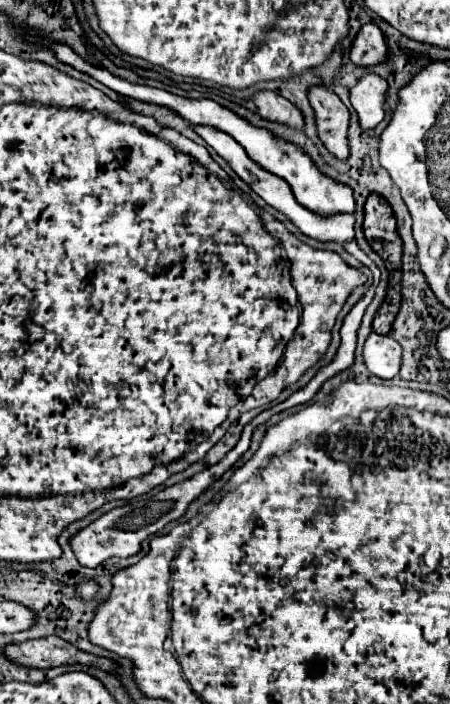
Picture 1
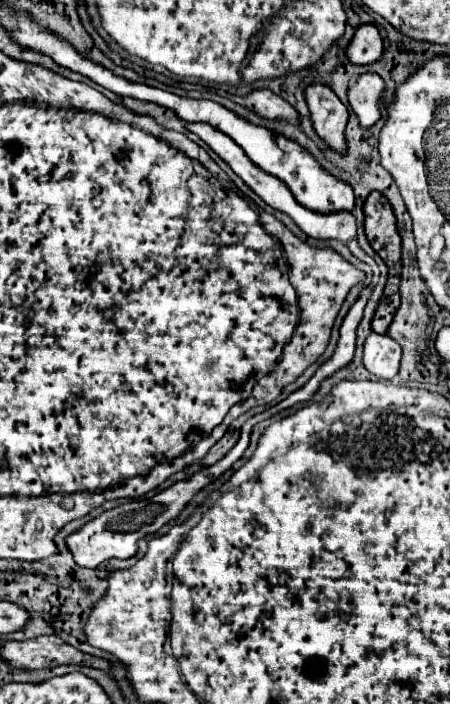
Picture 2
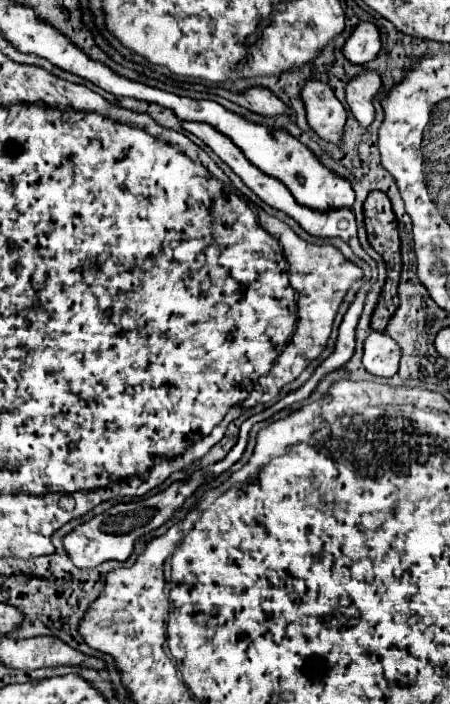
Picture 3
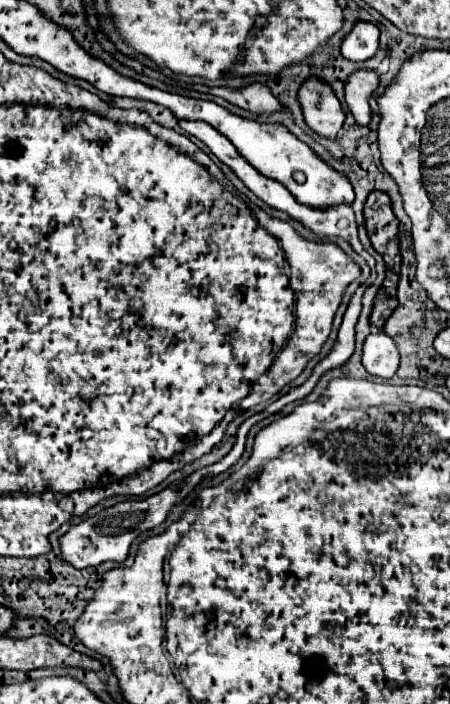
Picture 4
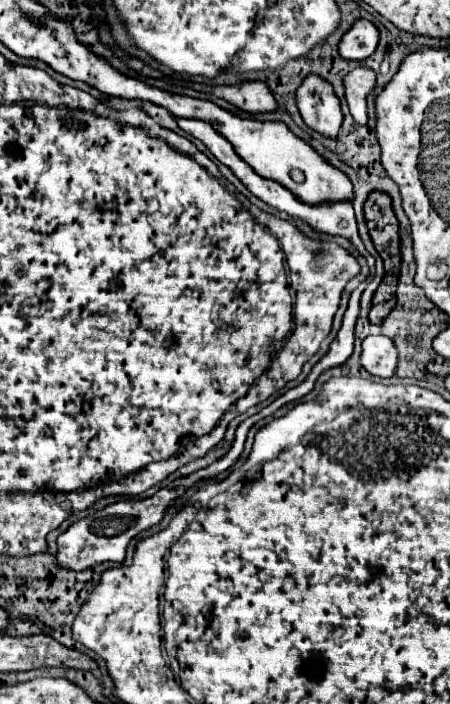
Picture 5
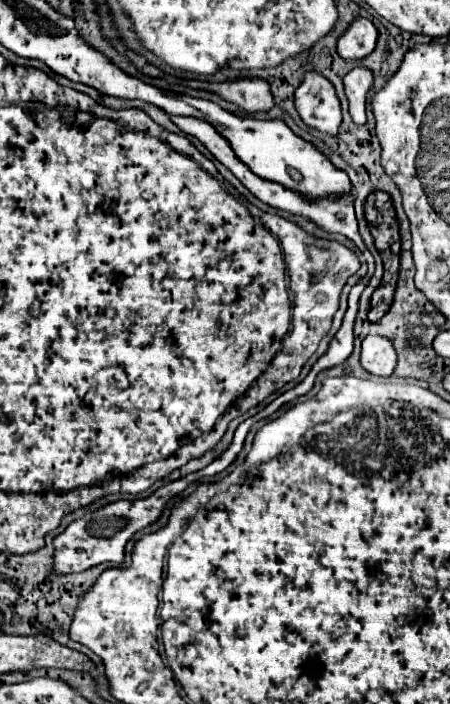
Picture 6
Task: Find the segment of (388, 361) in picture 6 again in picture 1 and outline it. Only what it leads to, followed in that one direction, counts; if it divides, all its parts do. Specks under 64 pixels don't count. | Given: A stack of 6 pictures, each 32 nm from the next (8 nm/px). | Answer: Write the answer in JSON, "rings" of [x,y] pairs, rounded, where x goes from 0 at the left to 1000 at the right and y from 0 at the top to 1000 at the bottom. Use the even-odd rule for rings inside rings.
{"rings":[[[827,472],[809,489],[809,517],[813,523],[849,537],[849,540],[871,540],[893,514],[893,494],[871,477],[844,477]]]}

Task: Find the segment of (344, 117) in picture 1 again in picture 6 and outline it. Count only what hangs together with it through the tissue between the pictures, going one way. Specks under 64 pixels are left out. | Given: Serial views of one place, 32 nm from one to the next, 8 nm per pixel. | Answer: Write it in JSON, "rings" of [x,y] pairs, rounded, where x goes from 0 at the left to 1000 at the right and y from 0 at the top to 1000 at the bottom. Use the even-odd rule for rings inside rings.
{"rings":[[[684,102],[658,128],[658,156],[689,179],[724,190],[751,190],[760,159],[738,116],[707,102]]]}

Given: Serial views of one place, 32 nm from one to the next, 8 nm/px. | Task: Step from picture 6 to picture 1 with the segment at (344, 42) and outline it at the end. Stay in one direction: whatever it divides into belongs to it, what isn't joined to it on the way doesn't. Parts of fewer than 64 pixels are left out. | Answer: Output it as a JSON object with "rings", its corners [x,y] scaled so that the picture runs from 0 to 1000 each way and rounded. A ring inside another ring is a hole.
{"rings":[[[809,34],[782,65],[778,65],[778,85],[796,94],[827,94],[827,91],[844,91],[858,85],[858,57],[844,45],[844,40],[836,34]]]}

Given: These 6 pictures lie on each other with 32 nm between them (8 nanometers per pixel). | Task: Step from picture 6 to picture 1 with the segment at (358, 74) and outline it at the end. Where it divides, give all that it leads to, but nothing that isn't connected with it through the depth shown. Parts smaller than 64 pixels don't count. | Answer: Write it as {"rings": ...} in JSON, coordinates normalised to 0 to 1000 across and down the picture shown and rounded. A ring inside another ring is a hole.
{"rings":[[[809,105],[791,122],[778,125],[778,148],[796,159],[800,179],[809,185],[822,185],[853,170],[858,128],[858,114],[836,105]]]}

